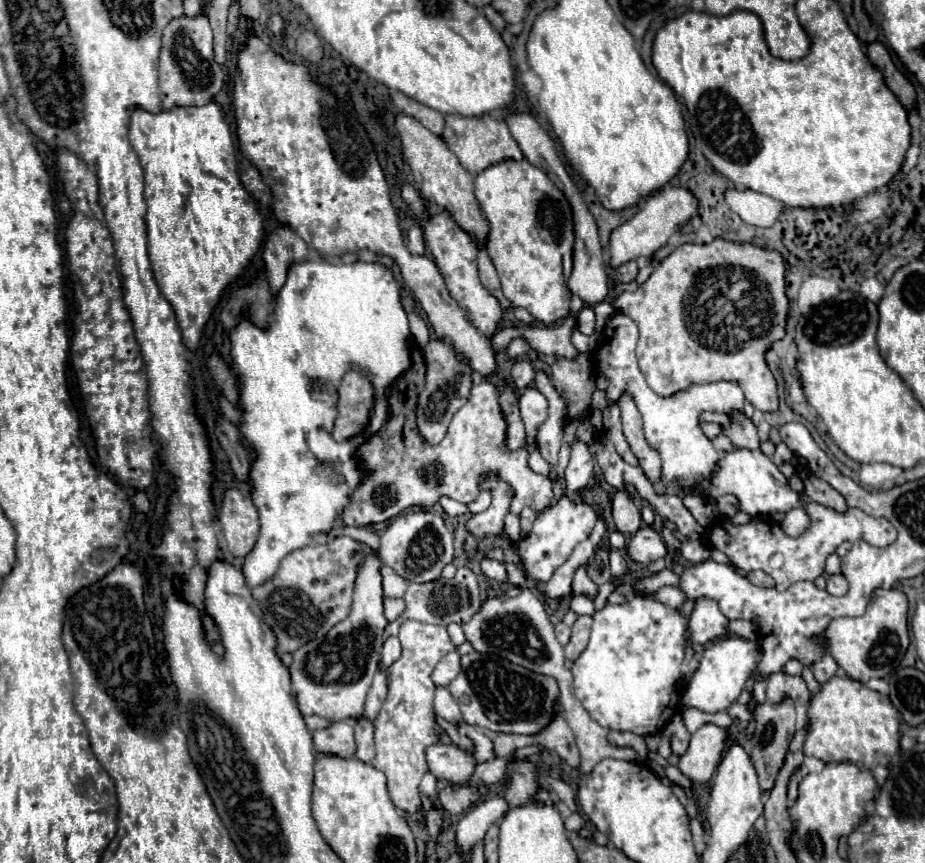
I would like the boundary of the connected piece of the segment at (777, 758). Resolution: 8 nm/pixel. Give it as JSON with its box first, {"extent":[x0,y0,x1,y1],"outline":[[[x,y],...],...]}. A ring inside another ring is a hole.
{"extent":[748,699,796,791],"outline":[[[786,699],[786,701],[778,703],[778,705],[770,705],[770,703],[758,705],[756,711],[754,711],[754,719],[756,719],[756,729],[752,733],[748,753],[750,753],[750,759],[752,759],[754,767],[756,767],[760,789],[770,791],[774,787],[774,779],[776,779],[780,767],[784,765],[784,757],[786,757],[790,739],[792,739],[792,735],[796,731],[794,703],[792,703],[792,699]]]}

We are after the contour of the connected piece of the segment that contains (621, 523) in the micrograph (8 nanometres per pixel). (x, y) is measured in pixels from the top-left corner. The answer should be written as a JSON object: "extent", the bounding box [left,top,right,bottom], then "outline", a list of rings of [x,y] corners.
{"extent":[612,491,642,535],"outline":[[[618,491],[614,495],[614,499],[612,499],[612,515],[614,515],[614,523],[616,523],[618,531],[624,533],[624,535],[634,535],[642,525],[640,511],[630,501],[626,491]]]}

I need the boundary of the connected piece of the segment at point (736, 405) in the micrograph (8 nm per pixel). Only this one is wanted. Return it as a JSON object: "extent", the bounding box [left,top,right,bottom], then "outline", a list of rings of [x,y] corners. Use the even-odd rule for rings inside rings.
{"extent":[594,313,744,495],"outline":[[[614,313],[612,319],[604,325],[604,331],[598,335],[594,359],[596,375],[602,375],[608,381],[606,397],[610,403],[618,403],[618,399],[628,393],[636,403],[642,421],[644,421],[644,437],[648,445],[660,455],[662,459],[662,479],[676,487],[684,489],[688,495],[700,495],[694,485],[708,481],[714,477],[714,471],[720,461],[720,453],[714,449],[712,441],[700,429],[700,413],[716,411],[716,413],[734,413],[744,409],[744,393],[738,383],[732,381],[716,381],[706,385],[692,385],[688,391],[680,391],[674,397],[658,397],[646,383],[642,371],[638,369],[636,361],[636,341],[638,341],[638,327],[636,323],[626,317],[624,313]]]}

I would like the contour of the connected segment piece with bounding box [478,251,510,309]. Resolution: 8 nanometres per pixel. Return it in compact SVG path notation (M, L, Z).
M486 251L478 253L478 273L480 273L480 281L486 287L486 291L498 299L502 309L510 309L510 303L502 295L502 289L500 289L500 283L498 283L500 281L498 273L496 273L496 269L494 269L494 265L492 265Z

